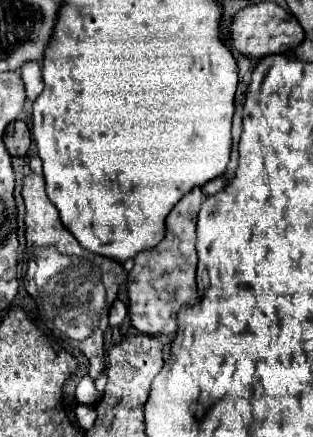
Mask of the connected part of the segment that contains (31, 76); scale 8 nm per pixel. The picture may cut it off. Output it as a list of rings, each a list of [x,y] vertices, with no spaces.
[[[26,62],[22,66],[22,80],[24,80],[24,86],[26,86],[26,96],[28,100],[36,100],[38,94],[42,92],[44,88],[44,82],[42,82],[42,74],[40,74],[40,64],[38,62]]]

